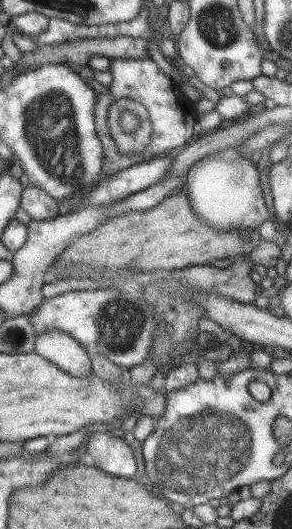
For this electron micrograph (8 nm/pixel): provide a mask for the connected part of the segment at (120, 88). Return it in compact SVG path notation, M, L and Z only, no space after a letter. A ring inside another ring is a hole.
M109 57L109 70L107 71L112 76L111 83L107 85L108 93L97 93L97 100L95 100L94 105L99 138L105 151L100 176L113 175L118 171L121 172L125 168L134 166L134 164L150 161L155 157L163 156L163 154L169 155L171 150L180 150L193 140L195 135L191 131L191 127L196 123L193 102L181 92L175 82L161 72L161 69L150 57L144 59ZM121 98L129 98L129 100L140 102L149 115L152 126L149 143L139 153L130 153L129 155L117 153L117 145L107 131L105 121L107 110L113 102L117 102Z

